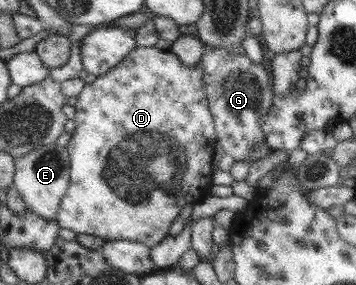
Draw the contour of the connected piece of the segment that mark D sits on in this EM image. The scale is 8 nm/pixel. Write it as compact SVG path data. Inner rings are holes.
M138 47L124 59L124 63L113 69L108 75L98 77L94 83L86 86L82 95L78 97L76 122L71 127L72 139L69 144L72 182L66 199L58 213L58 221L62 228L69 228L77 234L93 234L101 236L108 241L129 240L158 246L165 238L170 236L170 230L180 217L182 210L189 204L195 205L212 195L214 186L214 171L217 164L218 153L221 151L217 122L211 112L210 100L208 100L206 82L204 82L204 66L198 64L196 68L184 64L184 61L172 49L160 49L156 47Z

